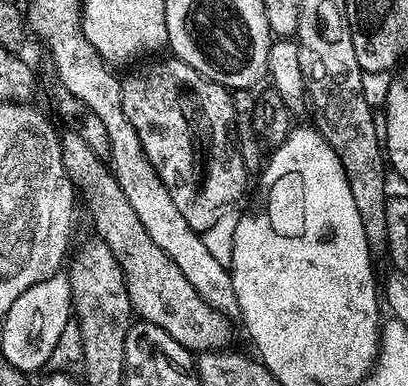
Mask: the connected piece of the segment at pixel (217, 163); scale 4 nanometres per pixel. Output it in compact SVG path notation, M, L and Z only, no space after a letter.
M166 56L163 62L142 66L135 74L121 79L124 116L132 120L140 144L152 160L152 168L164 180L172 196L172 204L180 208L180 216L188 220L193 230L199 232L212 228L222 211L231 209L244 194L250 175L237 148L232 141L232 127L235 123L234 101L231 91L222 85L200 76L179 58Z

